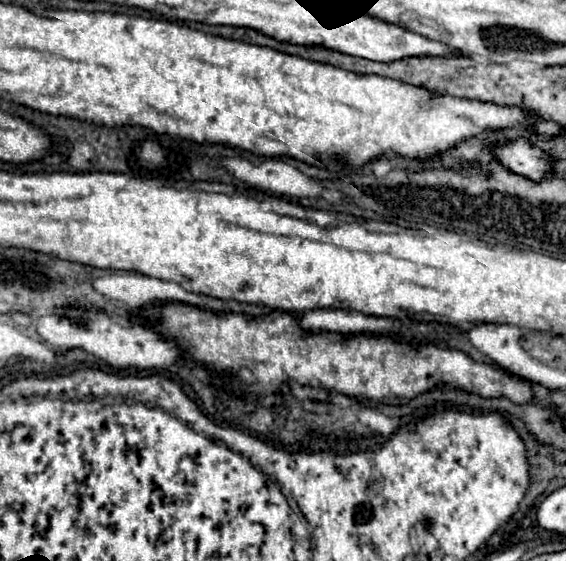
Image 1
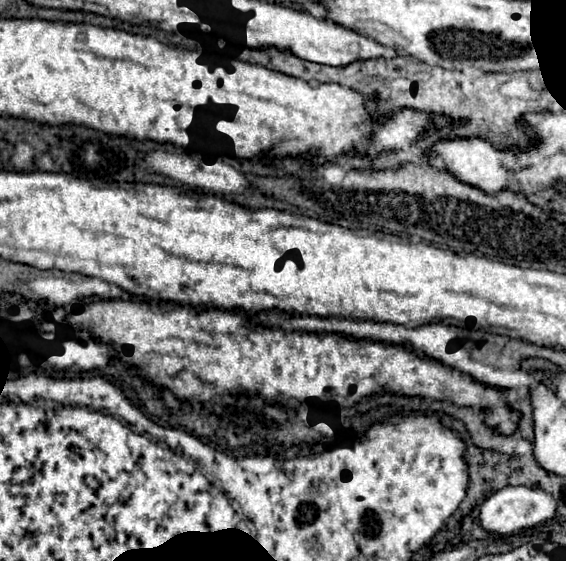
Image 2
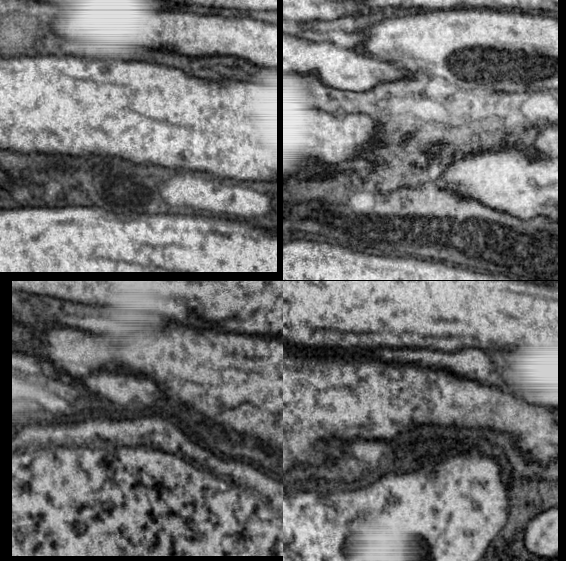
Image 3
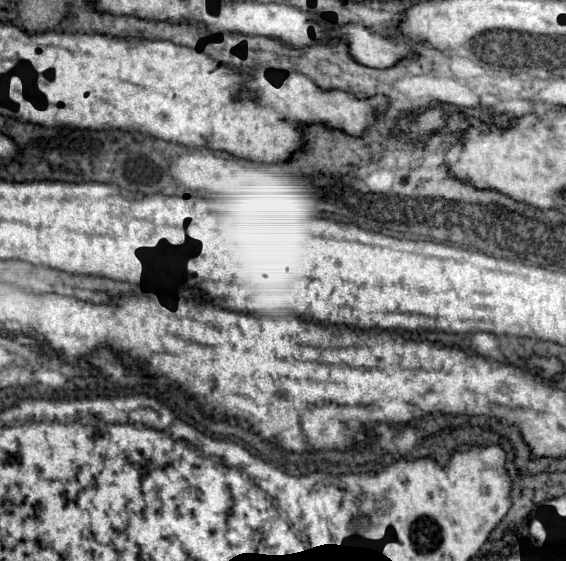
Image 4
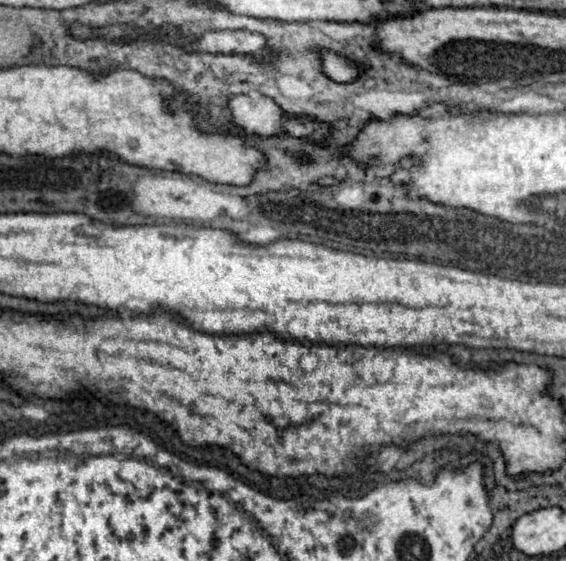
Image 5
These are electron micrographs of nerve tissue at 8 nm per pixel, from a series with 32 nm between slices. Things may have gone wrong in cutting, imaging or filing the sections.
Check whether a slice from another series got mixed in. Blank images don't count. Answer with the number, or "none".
none

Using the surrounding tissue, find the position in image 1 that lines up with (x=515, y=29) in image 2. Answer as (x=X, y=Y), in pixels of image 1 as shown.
(x=561, y=23)

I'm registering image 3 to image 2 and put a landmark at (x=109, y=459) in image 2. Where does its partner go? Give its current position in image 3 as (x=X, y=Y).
(x=173, y=494)

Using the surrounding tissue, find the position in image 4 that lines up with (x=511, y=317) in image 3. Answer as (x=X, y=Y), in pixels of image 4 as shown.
(x=527, y=302)

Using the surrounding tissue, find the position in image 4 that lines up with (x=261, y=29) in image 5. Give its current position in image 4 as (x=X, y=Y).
(x=297, y=7)

